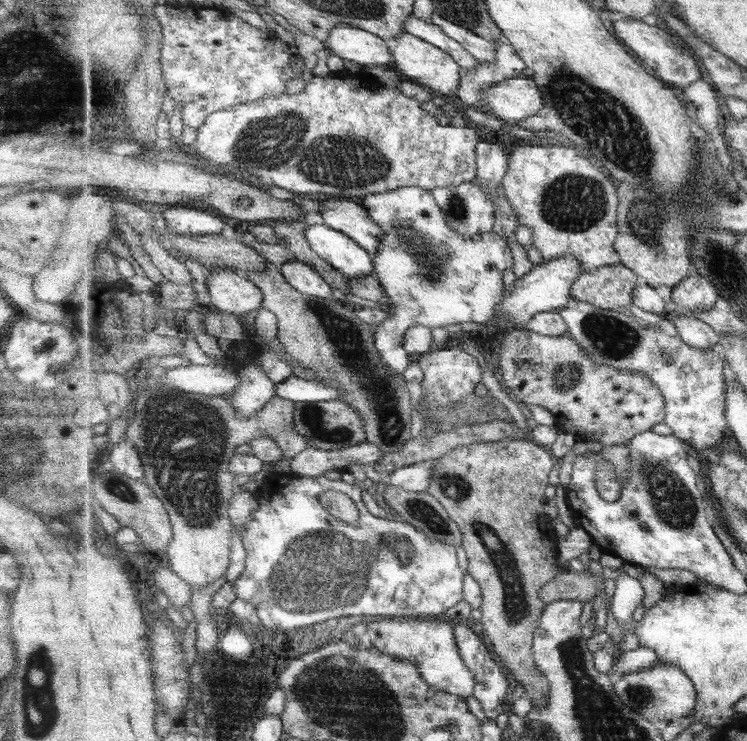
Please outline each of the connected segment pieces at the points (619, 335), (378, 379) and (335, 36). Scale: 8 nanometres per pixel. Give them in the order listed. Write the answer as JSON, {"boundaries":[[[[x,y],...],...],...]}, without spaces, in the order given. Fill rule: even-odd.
{"boundaries":[[[[577,301],[574,307],[560,309],[558,312],[566,320],[569,332],[586,351],[591,359],[602,365],[614,366],[621,370],[630,370],[646,374],[659,386],[666,398],[665,423],[672,429],[672,434],[683,439],[692,446],[693,451],[699,453],[713,444],[719,444],[725,436],[725,430],[730,423],[727,420],[727,382],[729,374],[726,360],[723,360],[715,350],[699,349],[687,344],[678,334],[669,336],[657,326],[646,325],[634,315],[626,316],[617,309],[606,309],[593,306],[583,301]]],[[[267,264],[267,271],[263,273],[249,271],[246,274],[263,291],[263,309],[277,315],[278,340],[285,352],[303,368],[316,372],[317,381],[337,387],[341,391],[337,399],[354,406],[363,415],[367,442],[386,454],[401,450],[405,442],[421,435],[423,420],[416,410],[418,402],[407,390],[407,380],[397,377],[383,362],[372,326],[355,316],[354,307],[339,302],[334,296],[321,298],[303,294],[285,278],[277,264]]],[[[347,23],[335,26],[324,45],[341,59],[351,60],[362,68],[385,66],[394,60],[388,41]]]]}

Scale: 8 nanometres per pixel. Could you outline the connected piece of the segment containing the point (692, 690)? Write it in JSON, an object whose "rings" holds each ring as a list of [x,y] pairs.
{"rings":[[[663,662],[639,672],[623,675],[621,678],[615,677],[615,690],[626,706],[653,722],[673,721],[695,712],[699,693],[695,683],[681,668]]]}

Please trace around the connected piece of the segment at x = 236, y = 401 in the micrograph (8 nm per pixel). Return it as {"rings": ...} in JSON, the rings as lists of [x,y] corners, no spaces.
{"rings":[[[243,366],[237,374],[241,377],[241,385],[231,395],[231,406],[235,406],[235,410],[245,418],[255,416],[265,402],[277,395],[276,383],[259,366]]]}

